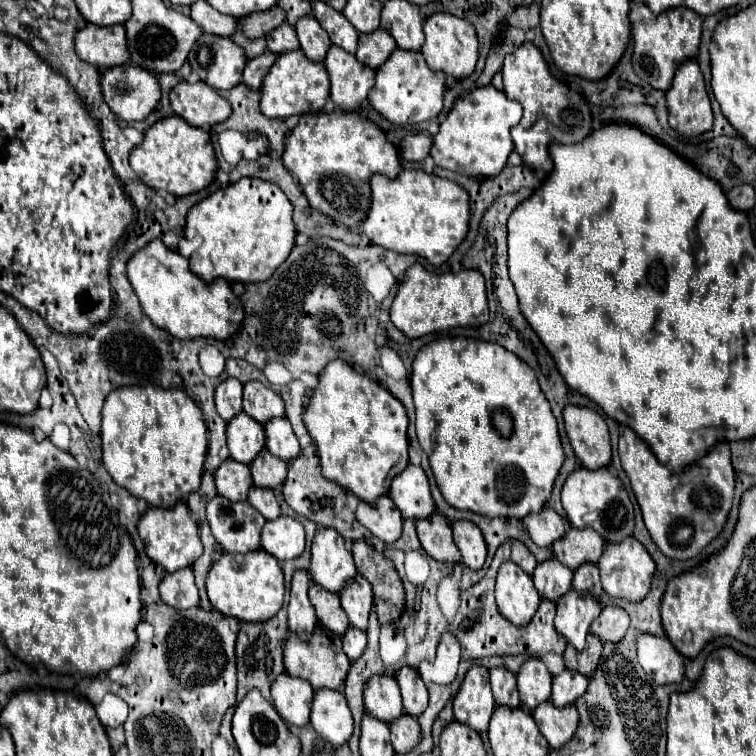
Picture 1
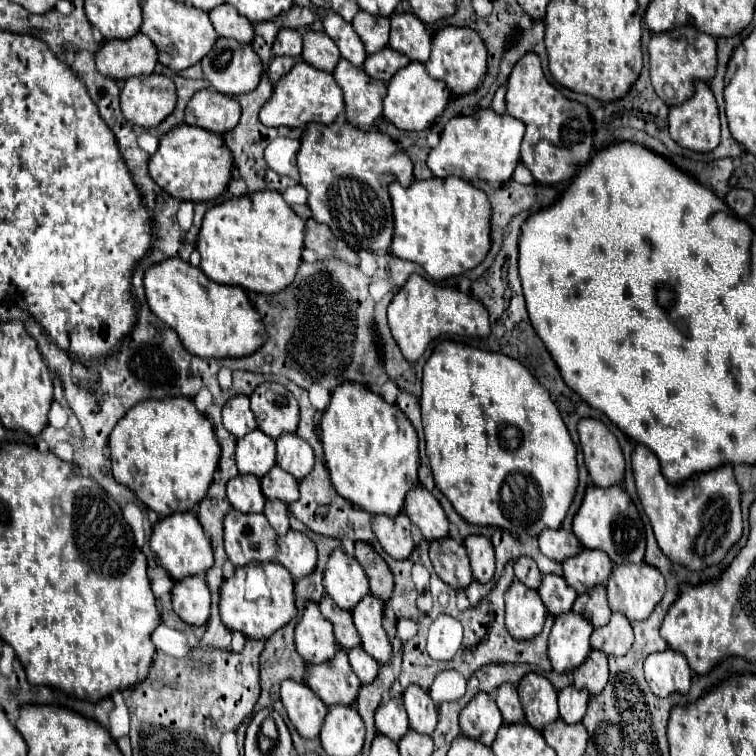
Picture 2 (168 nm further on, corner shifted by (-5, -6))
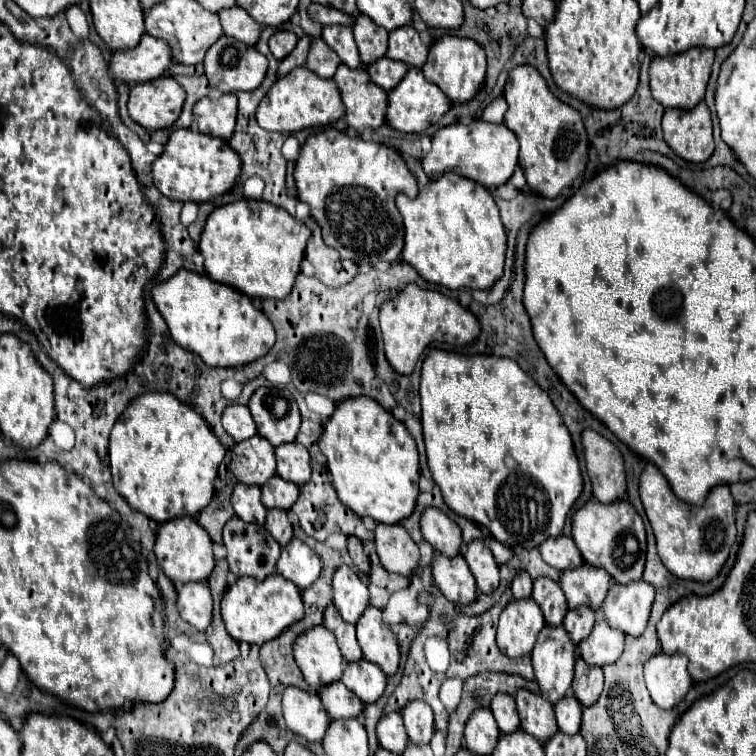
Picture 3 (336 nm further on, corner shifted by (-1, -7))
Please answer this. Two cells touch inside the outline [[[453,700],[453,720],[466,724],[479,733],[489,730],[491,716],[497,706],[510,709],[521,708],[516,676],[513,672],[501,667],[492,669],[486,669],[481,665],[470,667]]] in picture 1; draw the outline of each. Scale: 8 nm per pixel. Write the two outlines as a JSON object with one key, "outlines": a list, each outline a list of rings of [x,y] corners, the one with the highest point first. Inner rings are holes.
{"outlines":[[[[481,665],[470,667],[453,700],[453,720],[470,726],[475,732],[489,730],[491,716],[497,707],[491,692],[489,669]]],[[[501,667],[489,669],[489,682],[497,706],[521,708],[516,676],[513,672]]]]}

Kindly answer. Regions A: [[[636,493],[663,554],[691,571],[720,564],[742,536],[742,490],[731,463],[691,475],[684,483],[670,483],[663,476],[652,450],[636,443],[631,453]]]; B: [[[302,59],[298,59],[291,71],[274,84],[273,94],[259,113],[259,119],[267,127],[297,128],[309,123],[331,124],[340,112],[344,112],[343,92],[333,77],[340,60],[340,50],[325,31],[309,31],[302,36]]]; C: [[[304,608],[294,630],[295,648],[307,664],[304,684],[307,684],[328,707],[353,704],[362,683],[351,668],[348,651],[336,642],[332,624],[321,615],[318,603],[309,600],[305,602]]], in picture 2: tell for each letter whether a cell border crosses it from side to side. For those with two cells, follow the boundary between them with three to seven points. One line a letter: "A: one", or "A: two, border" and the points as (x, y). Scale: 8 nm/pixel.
A: one
B: two, border (302, 59), (319, 69), (331, 73)
C: two, border (338, 645), (332, 656), (326, 661), (307, 664)

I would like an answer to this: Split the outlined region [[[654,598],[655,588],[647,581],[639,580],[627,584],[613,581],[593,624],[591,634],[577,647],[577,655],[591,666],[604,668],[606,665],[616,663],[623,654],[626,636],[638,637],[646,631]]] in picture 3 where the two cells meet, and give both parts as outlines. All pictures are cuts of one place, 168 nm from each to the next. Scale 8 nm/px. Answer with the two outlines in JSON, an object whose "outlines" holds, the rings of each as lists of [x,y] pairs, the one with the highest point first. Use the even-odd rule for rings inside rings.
{"outlines":[[[[647,581],[627,584],[612,582],[599,610],[613,629],[626,636],[638,637],[646,631],[655,598],[655,588]]],[[[597,615],[591,634],[579,643],[577,655],[581,656],[587,665],[604,668],[616,663],[623,654],[626,635],[613,629],[605,618]]]]}

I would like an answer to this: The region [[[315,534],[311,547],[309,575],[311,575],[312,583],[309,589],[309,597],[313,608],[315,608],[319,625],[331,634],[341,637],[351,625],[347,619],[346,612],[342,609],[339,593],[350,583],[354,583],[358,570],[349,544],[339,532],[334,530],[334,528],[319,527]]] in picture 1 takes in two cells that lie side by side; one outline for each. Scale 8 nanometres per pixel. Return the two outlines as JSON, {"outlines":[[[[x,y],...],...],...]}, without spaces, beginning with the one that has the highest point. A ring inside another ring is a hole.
{"outlines":[[[[319,527],[315,534],[309,568],[311,581],[327,592],[339,594],[358,575],[349,544],[334,528]]],[[[311,583],[309,597],[316,611],[319,625],[340,637],[351,627],[347,614],[342,609],[339,594],[327,592],[318,584]]]]}

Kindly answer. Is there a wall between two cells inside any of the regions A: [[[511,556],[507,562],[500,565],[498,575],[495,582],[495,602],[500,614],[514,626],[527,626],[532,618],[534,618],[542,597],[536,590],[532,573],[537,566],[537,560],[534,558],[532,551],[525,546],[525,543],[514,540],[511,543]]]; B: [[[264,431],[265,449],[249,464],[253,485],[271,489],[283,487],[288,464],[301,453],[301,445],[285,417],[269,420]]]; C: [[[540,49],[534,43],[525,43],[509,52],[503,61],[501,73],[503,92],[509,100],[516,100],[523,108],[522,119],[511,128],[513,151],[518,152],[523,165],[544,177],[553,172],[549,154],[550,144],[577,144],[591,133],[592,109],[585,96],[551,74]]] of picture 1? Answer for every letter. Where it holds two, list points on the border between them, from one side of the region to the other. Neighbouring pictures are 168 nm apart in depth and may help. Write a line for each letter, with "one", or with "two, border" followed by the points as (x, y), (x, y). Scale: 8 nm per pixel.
A: two, border (508, 559), (519, 566), (530, 575)
B: two, border (265, 449), (277, 457), (288, 463)
C: one

